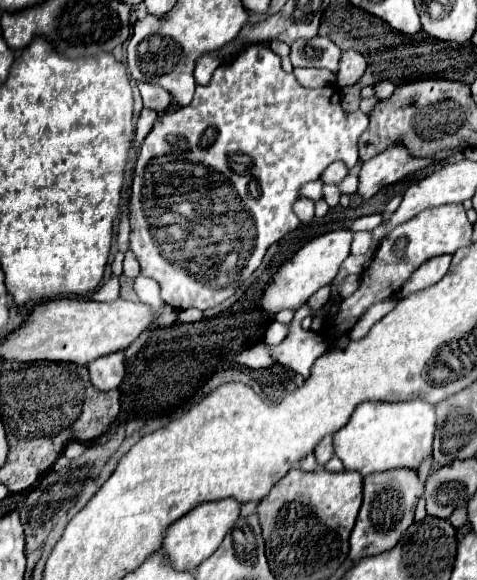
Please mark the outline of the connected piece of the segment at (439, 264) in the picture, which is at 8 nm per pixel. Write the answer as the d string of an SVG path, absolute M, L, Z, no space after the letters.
M441 255L429 263L423 263L413 273L413 277L409 277L409 281L403 285L401 295L409 295L409 293L415 293L415 291L429 287L431 283L437 283L449 271L449 265L451 265L451 255Z

